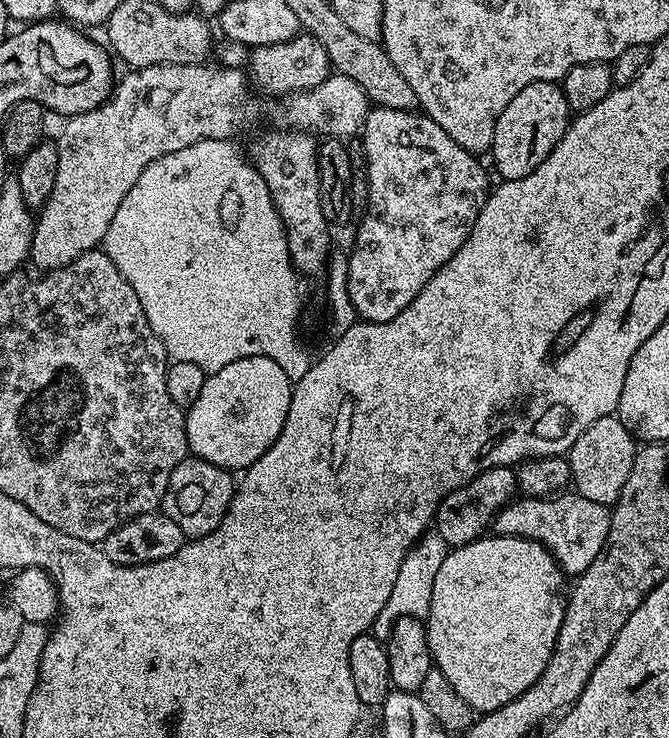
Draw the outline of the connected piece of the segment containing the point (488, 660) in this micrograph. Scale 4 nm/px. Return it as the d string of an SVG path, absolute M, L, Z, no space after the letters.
M485 534L474 542L463 544L461 548L454 548L449 551L446 562L442 562L442 566L438 570L438 578L434 578L432 601L426 617L428 645L432 651L435 667L439 668L442 674L446 674L450 686L454 686L454 690L458 690L458 695L461 698L466 698L466 702L477 713L493 712L502 706L506 706L510 701L518 699L526 689L534 687L537 678L542 674L542 670L546 670L560 633L560 627L564 621L564 606L566 603L564 580L566 581L565 573L560 571L560 566L556 563L555 558L542 545L533 540L523 540L517 536Z

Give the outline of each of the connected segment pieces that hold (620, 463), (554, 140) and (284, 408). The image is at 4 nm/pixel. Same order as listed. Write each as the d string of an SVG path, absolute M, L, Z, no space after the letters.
M619 415L598 418L582 434L578 434L578 442L566 453L566 459L572 471L572 484L579 495L590 498L590 502L615 505L622 494L622 486L630 478L630 470L634 466L634 458L638 451L637 441Z
M539 80L514 94L510 106L498 114L490 157L500 171L499 179L521 180L532 173L552 153L570 123L570 109L563 87L550 80Z
M265 356L242 358L222 366L205 379L202 394L186 409L184 433L189 453L219 468L249 468L278 438L290 410L293 387L282 366Z

